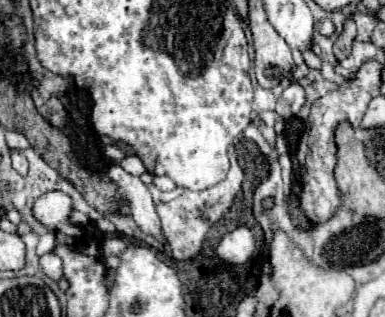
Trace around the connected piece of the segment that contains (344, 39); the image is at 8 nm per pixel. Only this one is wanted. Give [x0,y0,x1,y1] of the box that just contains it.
[334,21,356,61]

